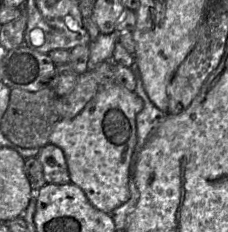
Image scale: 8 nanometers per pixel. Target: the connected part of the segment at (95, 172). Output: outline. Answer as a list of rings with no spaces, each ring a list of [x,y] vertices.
[[[116,82],[100,86],[96,95],[77,116],[72,119],[60,119],[49,137],[49,143],[58,146],[64,152],[70,182],[80,187],[92,206],[98,210],[110,214],[130,197],[130,163],[137,143],[136,116],[143,106],[144,102],[136,92]]]

